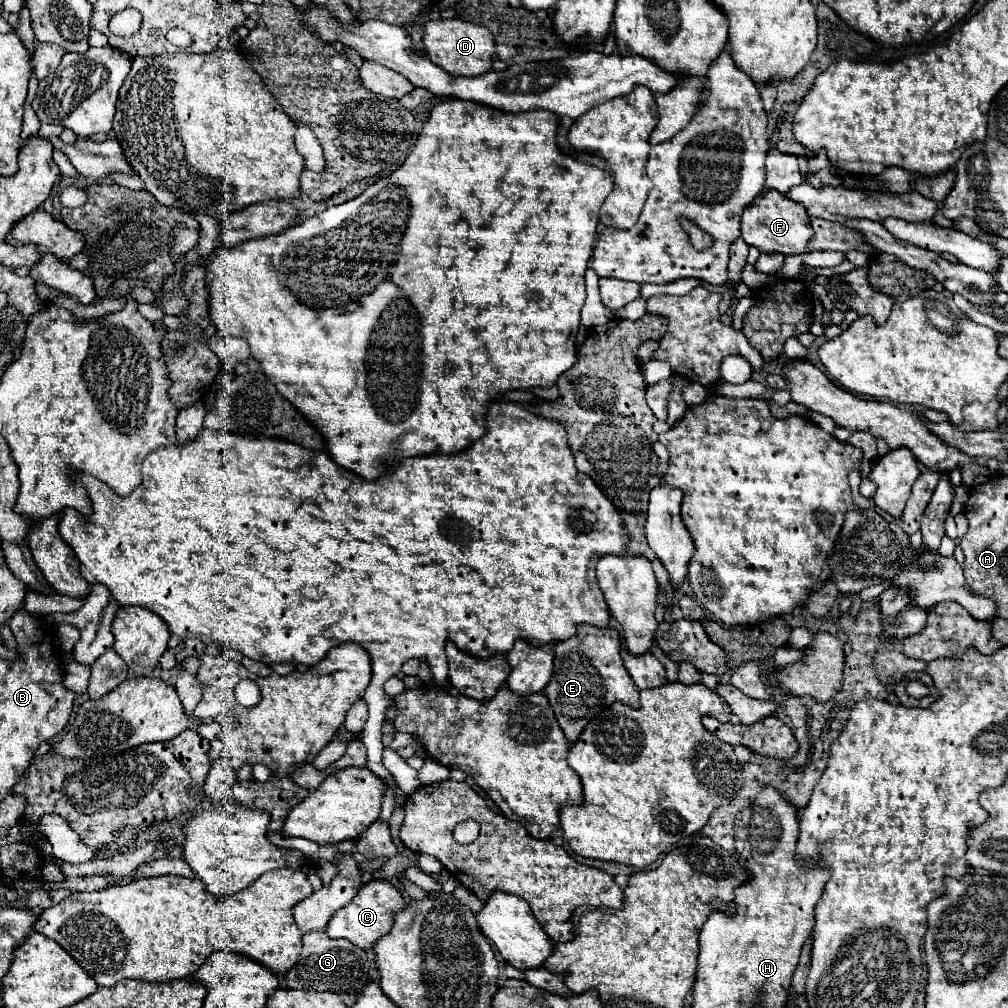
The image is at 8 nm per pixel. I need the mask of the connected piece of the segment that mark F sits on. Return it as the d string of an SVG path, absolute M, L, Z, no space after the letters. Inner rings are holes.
M767 190L759 194L743 210L741 218L741 238L749 246L757 246L761 252L781 252L781 254L801 254L807 252L807 240L813 236L811 220L799 202L793 202L777 190Z

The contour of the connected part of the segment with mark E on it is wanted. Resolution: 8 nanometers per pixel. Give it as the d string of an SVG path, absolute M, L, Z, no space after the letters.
M579 624L575 636L555 644L555 670L545 692L569 742L577 740L585 724L603 706L609 706L617 700L629 706L639 706L639 690L621 662L619 646L621 642L617 630L595 628L589 624Z

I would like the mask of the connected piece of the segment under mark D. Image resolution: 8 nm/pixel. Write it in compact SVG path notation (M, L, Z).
M459 18L431 20L423 24L425 54L431 62L441 66L451 76L479 76L491 70L493 64L493 36L485 26L477 26Z

